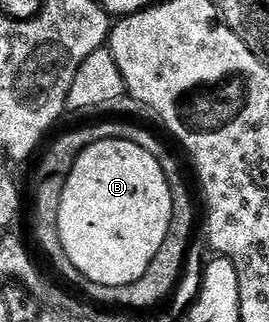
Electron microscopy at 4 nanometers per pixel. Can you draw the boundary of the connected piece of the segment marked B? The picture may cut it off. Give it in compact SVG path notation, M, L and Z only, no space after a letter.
M107 138L98 144L90 144L90 148L86 148L86 152L82 152L82 156L78 156L78 160L62 188L62 204L58 208L60 243L62 248L66 248L66 256L70 256L70 264L74 264L74 268L78 268L78 272L82 272L82 276L94 280L94 284L106 284L107 286L134 284L134 280L146 276L146 268L150 268L154 256L158 256L158 248L162 248L162 244L166 240L166 232L170 232L170 220L173 212L174 200L170 192L170 184L166 180L166 172L162 172L162 164L158 164L158 160L154 160L154 156L150 156L150 152L146 152L146 148L138 148L138 144L130 144L130 140Z

